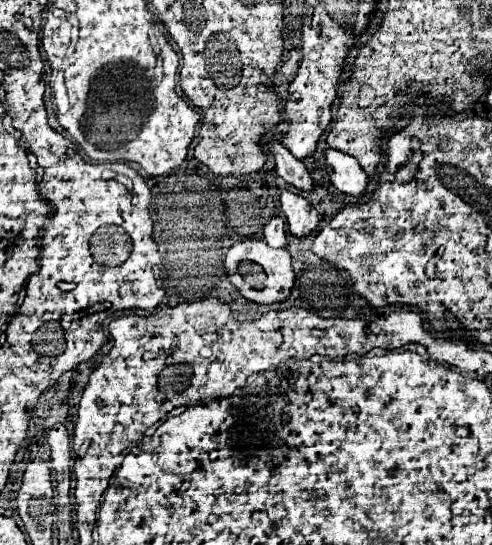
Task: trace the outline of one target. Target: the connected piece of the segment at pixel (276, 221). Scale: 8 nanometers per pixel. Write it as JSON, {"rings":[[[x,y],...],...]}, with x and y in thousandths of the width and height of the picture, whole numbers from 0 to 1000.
{"rings":[[[555,398],[547,402],[547,409],[535,417],[535,431],[539,431],[539,446],[547,453],[571,457],[583,453],[583,439],[579,439],[579,406],[571,398]]]}

